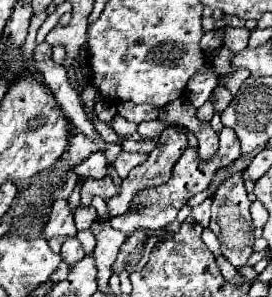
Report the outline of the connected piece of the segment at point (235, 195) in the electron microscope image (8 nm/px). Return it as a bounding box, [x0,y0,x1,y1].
[209,172,253,266]

